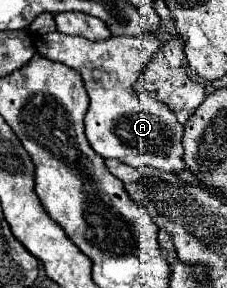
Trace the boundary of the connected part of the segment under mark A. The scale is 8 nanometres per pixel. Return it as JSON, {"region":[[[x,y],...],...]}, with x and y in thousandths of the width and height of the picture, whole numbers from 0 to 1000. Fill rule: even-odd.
{"region":[[[238,108],[176,122],[159,135],[159,163],[185,198],[352,247],[396,337],[370,406],[379,476],[441,545],[529,552],[599,587],[678,580],[731,601],[793,601],[828,587],[802,510],[811,434],[784,427],[740,365],[678,344],[661,323],[599,323],[599,288],[634,233],[705,170],[705,135],[687,122],[537,122],[467,142],[396,142]]]}

